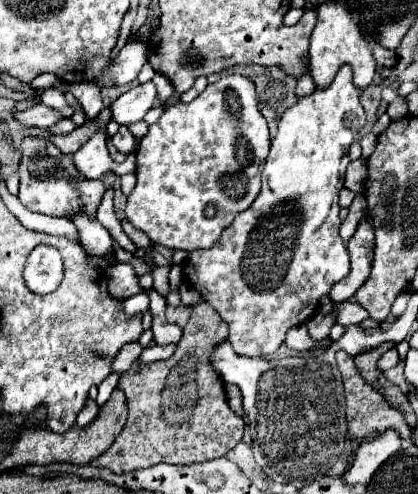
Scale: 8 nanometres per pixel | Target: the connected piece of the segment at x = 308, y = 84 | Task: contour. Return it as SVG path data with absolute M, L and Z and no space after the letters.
M305 66L305 72L303 72L303 74L299 76L299 80L297 80L297 96L309 94L309 90L315 90L315 82L311 80L309 66Z

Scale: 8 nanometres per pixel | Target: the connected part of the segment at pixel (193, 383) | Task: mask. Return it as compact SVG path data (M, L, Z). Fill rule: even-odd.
M199 302L197 306L193 306L191 318L183 330L177 350L169 360L159 360L151 364L133 362L133 366L121 374L117 386L127 396L129 420L121 430L121 434L115 438L115 442L109 446L109 450L97 458L97 466L123 474L145 466L155 466L159 462L195 464L225 456L227 450L231 450L237 442L241 442L245 422L229 408L223 390L223 380L211 370L211 364L207 362L207 354L211 346L215 342L223 342L225 338L227 338L227 322L223 322L223 318L217 314L217 310L211 304Z

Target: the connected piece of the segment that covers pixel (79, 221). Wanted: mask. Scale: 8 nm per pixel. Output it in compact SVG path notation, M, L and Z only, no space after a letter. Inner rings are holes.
M83 214L75 216L75 224L81 236L81 246L85 248L87 254L95 254L95 256L103 256L109 258L109 254L113 254L113 240L109 236L109 232L95 220L95 222L87 222L87 218L83 218Z

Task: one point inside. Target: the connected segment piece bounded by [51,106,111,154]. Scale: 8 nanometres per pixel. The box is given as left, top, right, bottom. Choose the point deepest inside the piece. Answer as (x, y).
(72, 142)

